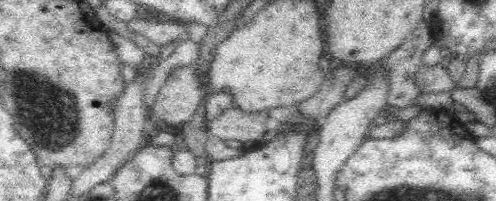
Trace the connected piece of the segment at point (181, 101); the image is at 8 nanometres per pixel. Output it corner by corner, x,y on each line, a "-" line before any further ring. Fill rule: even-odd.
191,67
174,69
150,110
150,114
169,129
174,130
189,121
202,105
202,89
193,71

